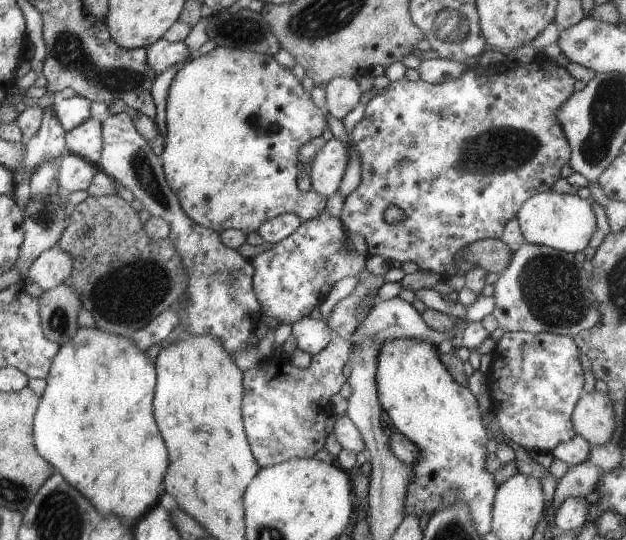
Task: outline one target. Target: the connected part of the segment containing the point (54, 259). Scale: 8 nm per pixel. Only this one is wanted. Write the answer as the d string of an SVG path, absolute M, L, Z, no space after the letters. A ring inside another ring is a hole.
M57 245L44 250L31 264L28 277L43 291L59 286L72 276L73 257Z

